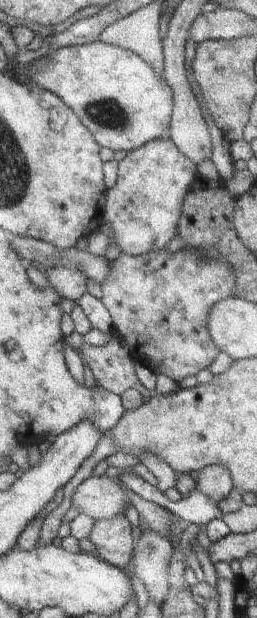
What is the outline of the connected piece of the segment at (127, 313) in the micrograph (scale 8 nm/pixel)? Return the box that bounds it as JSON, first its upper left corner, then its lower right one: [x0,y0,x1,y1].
[103,249,234,382]

